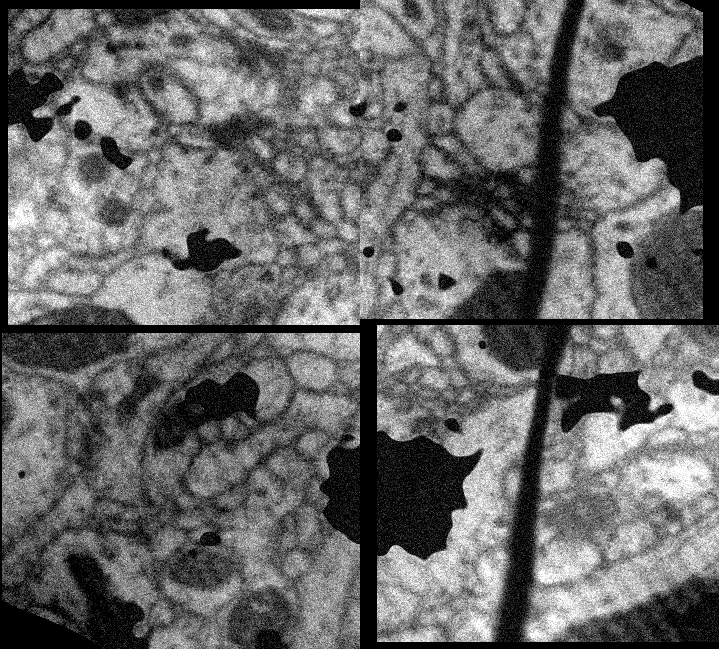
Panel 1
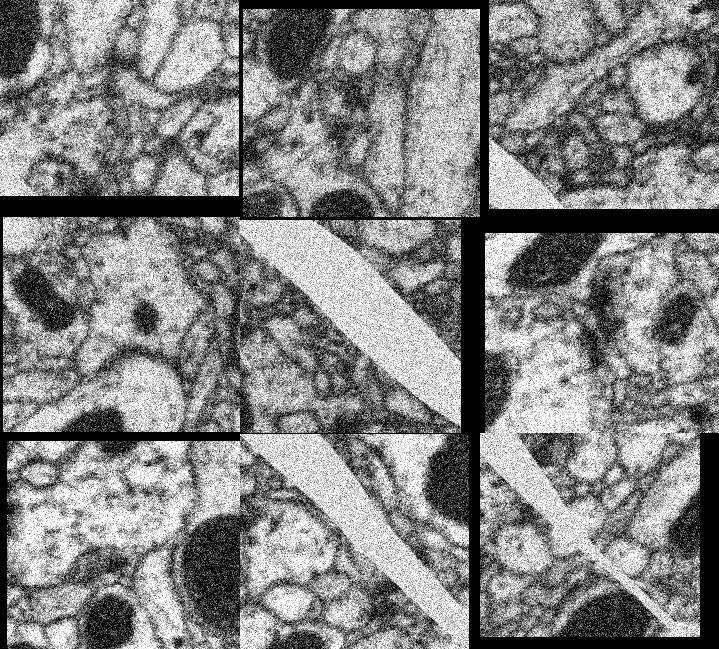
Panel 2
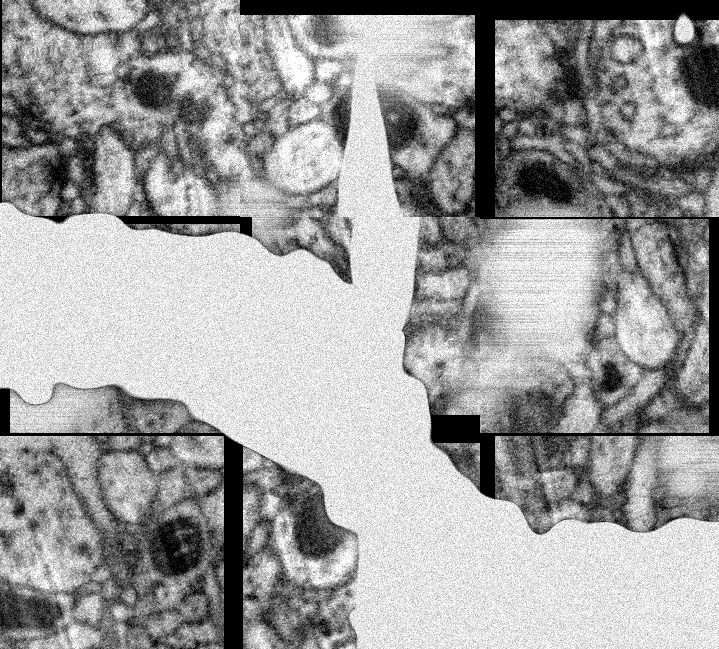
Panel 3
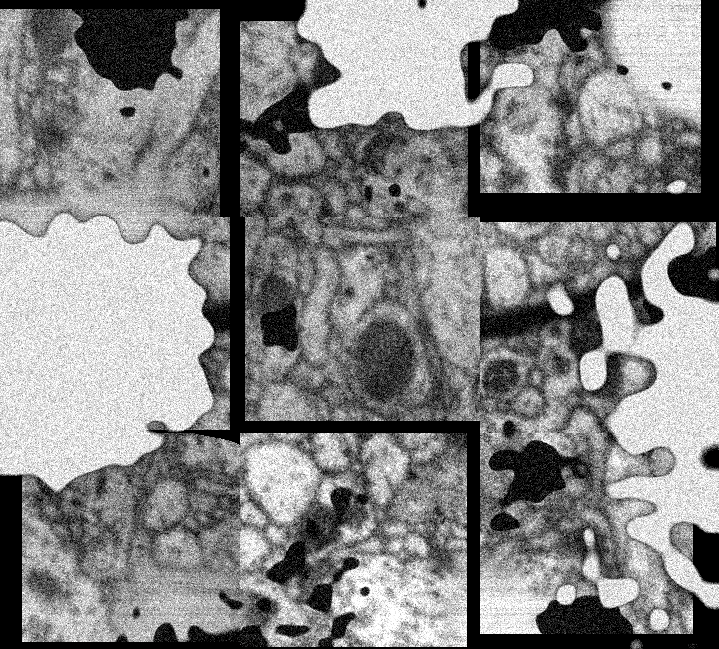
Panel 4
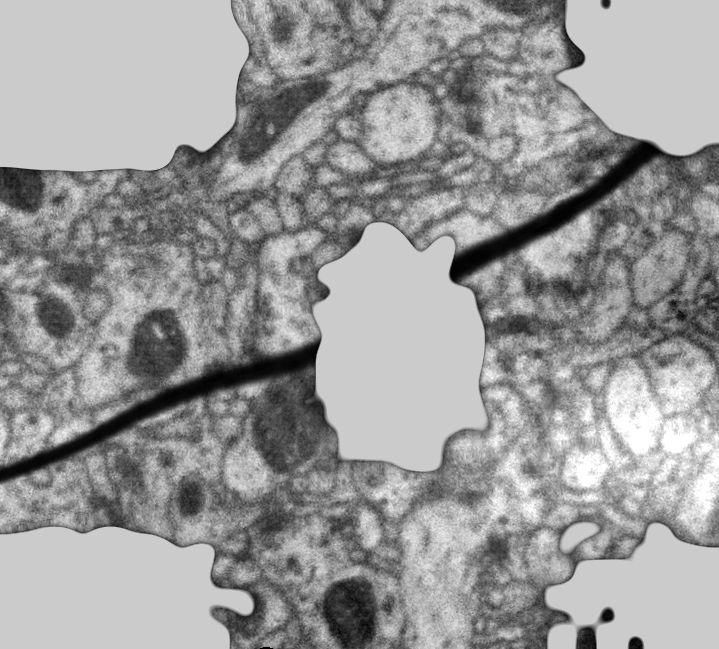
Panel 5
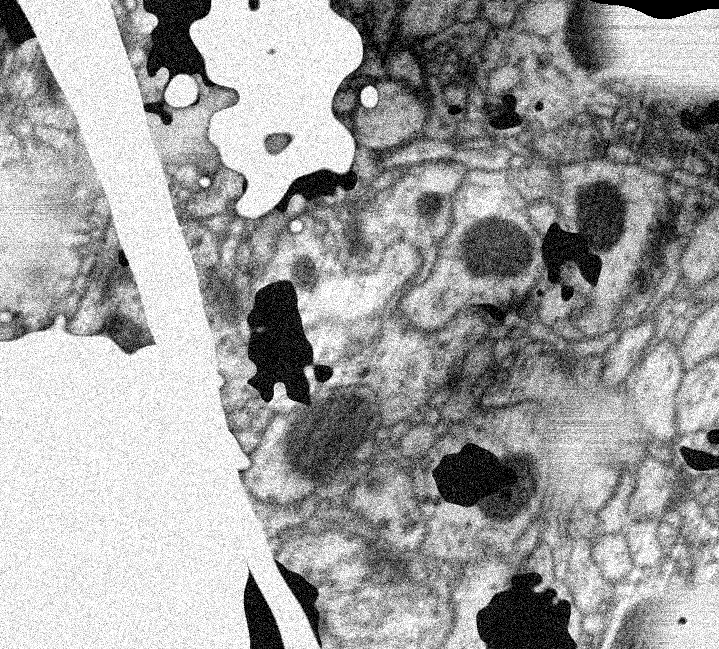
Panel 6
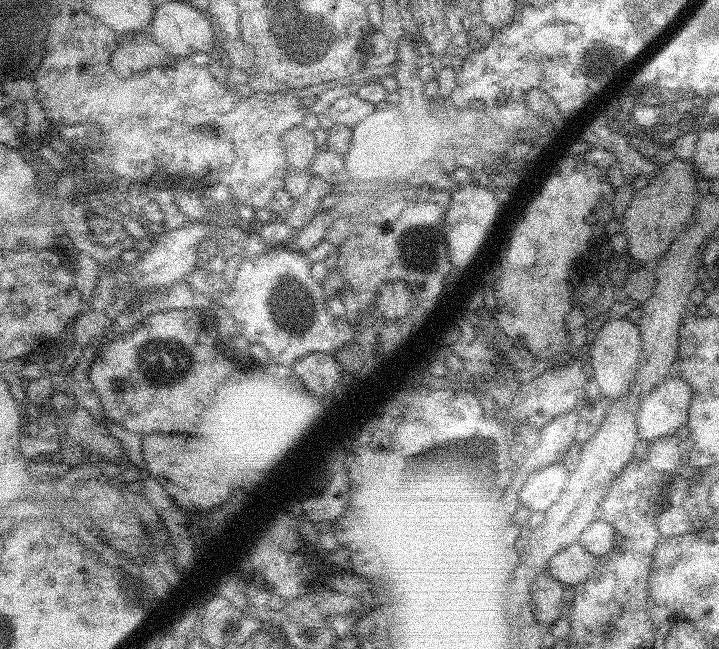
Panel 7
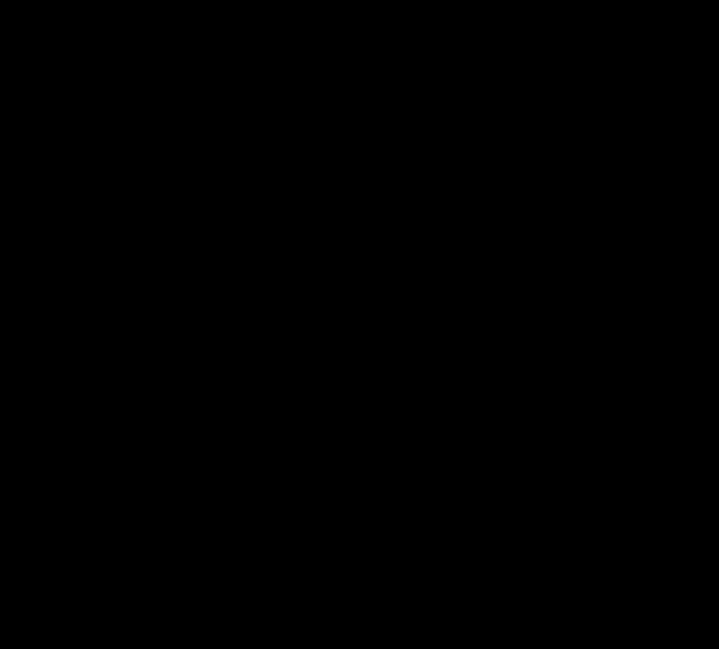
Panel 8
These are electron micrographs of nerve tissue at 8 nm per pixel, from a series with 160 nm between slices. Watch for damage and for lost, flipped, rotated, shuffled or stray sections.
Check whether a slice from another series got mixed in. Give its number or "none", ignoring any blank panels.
none

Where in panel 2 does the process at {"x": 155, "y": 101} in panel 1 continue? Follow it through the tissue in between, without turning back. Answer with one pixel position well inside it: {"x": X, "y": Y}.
{"x": 301, "y": 426}

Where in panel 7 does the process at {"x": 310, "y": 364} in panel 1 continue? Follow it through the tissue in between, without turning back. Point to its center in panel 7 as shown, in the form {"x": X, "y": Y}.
{"x": 319, "y": 374}

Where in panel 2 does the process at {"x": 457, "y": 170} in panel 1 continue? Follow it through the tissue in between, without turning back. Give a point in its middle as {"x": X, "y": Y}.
{"x": 616, "y": 129}

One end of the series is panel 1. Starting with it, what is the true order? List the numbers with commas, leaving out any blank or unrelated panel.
1, 2, 5, 6, 7, 4, 3

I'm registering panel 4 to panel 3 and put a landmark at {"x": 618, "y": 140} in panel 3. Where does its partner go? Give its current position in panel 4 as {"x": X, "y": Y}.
{"x": 506, "y": 548}

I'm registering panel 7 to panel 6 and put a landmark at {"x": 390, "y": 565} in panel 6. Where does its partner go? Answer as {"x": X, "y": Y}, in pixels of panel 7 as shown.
{"x": 320, "y": 541}

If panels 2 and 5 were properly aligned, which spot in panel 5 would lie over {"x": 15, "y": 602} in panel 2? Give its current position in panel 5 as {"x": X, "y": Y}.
{"x": 482, "y": 203}

